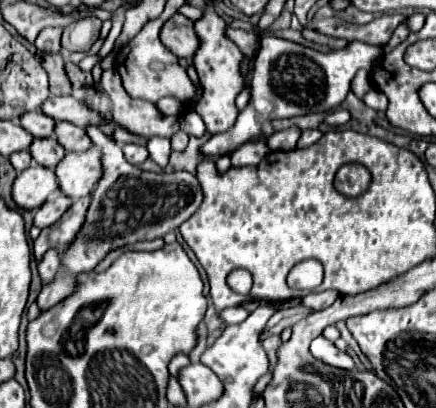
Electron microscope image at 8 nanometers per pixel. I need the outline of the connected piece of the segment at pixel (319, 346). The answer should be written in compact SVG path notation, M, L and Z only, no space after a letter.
M322 335L311 342L310 353L326 365L332 365L332 367L338 367L338 369L354 369L352 357L346 355L344 351L338 351L334 347L334 343L326 341Z

